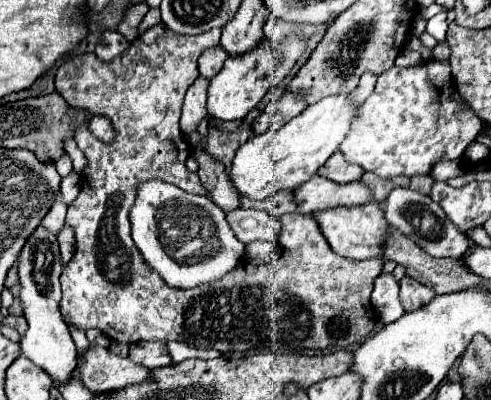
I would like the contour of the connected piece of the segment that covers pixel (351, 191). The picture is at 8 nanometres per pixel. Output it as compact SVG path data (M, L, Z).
M315 174L309 182L295 190L297 212L311 214L333 206L353 206L371 202L371 188L365 182L347 182L347 186L339 186L329 178Z

